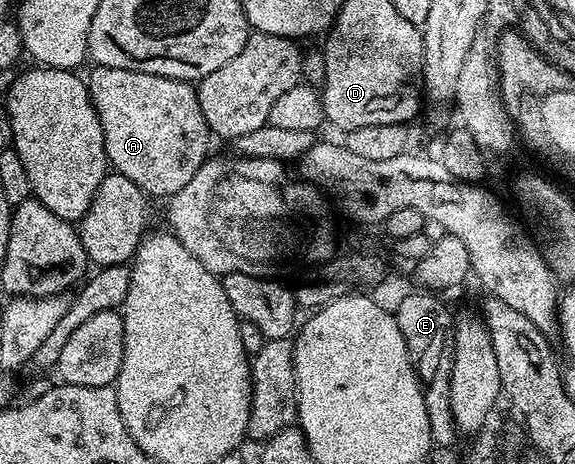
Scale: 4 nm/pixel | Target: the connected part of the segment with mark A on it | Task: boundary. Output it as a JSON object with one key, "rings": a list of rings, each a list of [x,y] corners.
{"rings":[[[94,66],[92,70],[87,86],[103,129],[108,166],[135,181],[146,196],[179,193],[210,154],[211,132],[199,109],[196,86],[131,69]]]}

